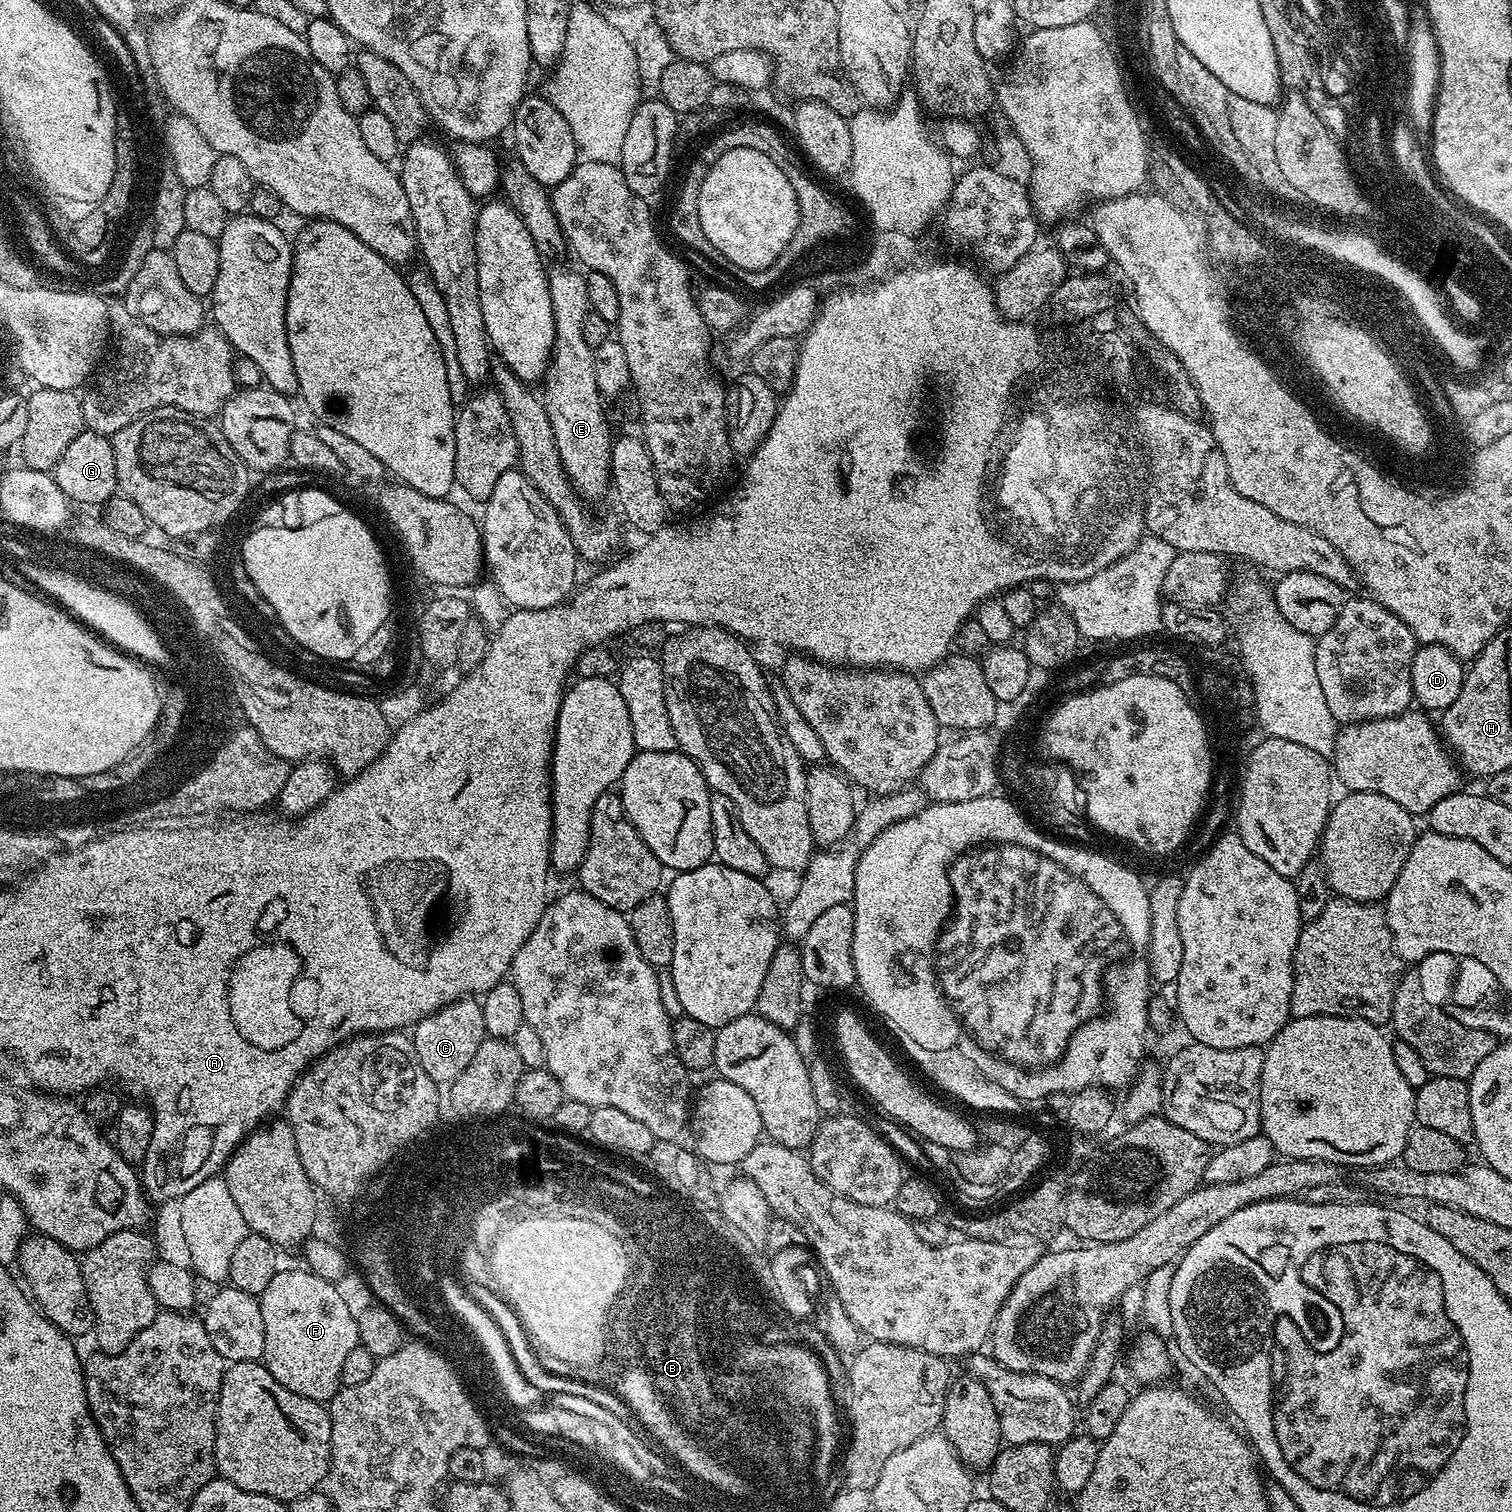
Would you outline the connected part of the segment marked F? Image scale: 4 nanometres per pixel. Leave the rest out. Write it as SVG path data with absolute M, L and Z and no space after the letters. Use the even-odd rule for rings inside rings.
M299 1267L277 1270L274 1278L270 1278L270 1286L266 1286L258 1298L262 1306L262 1323L266 1326L266 1350L262 1363L274 1378L278 1378L278 1382L282 1382L282 1386L286 1386L286 1390L294 1390L294 1394L302 1394L302 1398L328 1402L342 1387L340 1375L346 1354L350 1354L360 1342L356 1312L344 1301L333 1281L318 1278L307 1267Z

